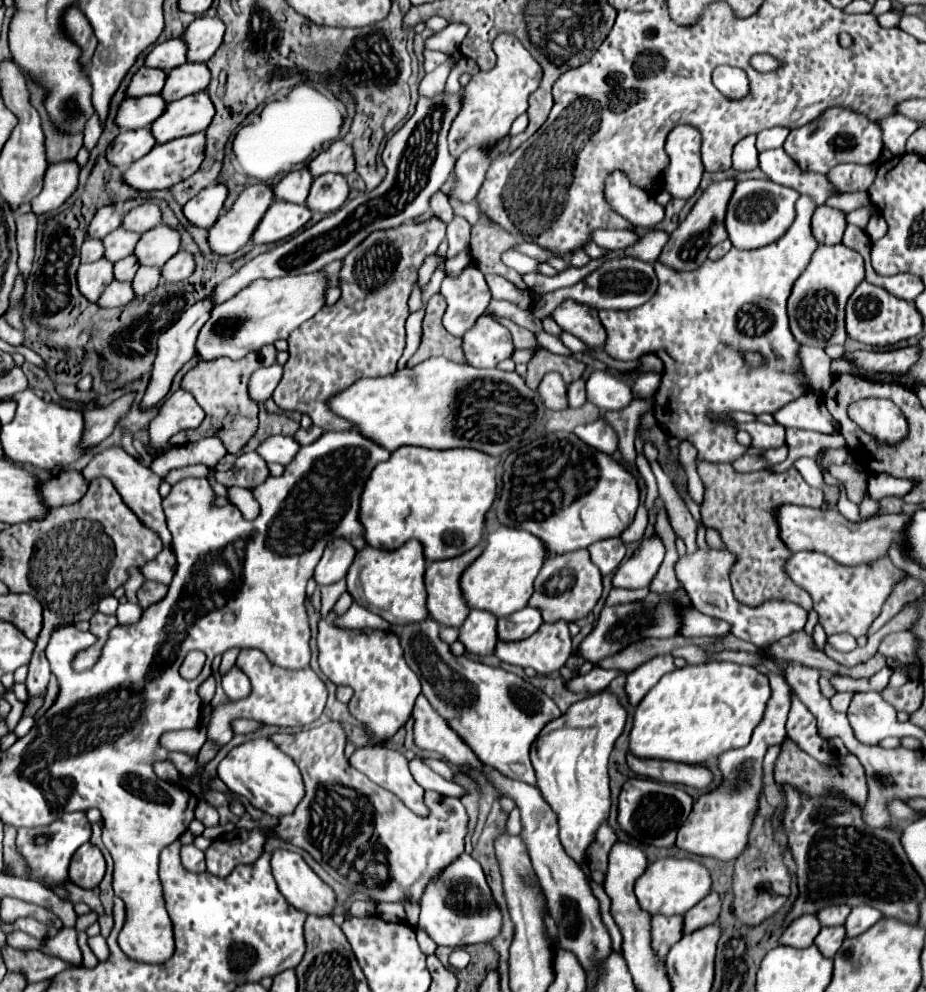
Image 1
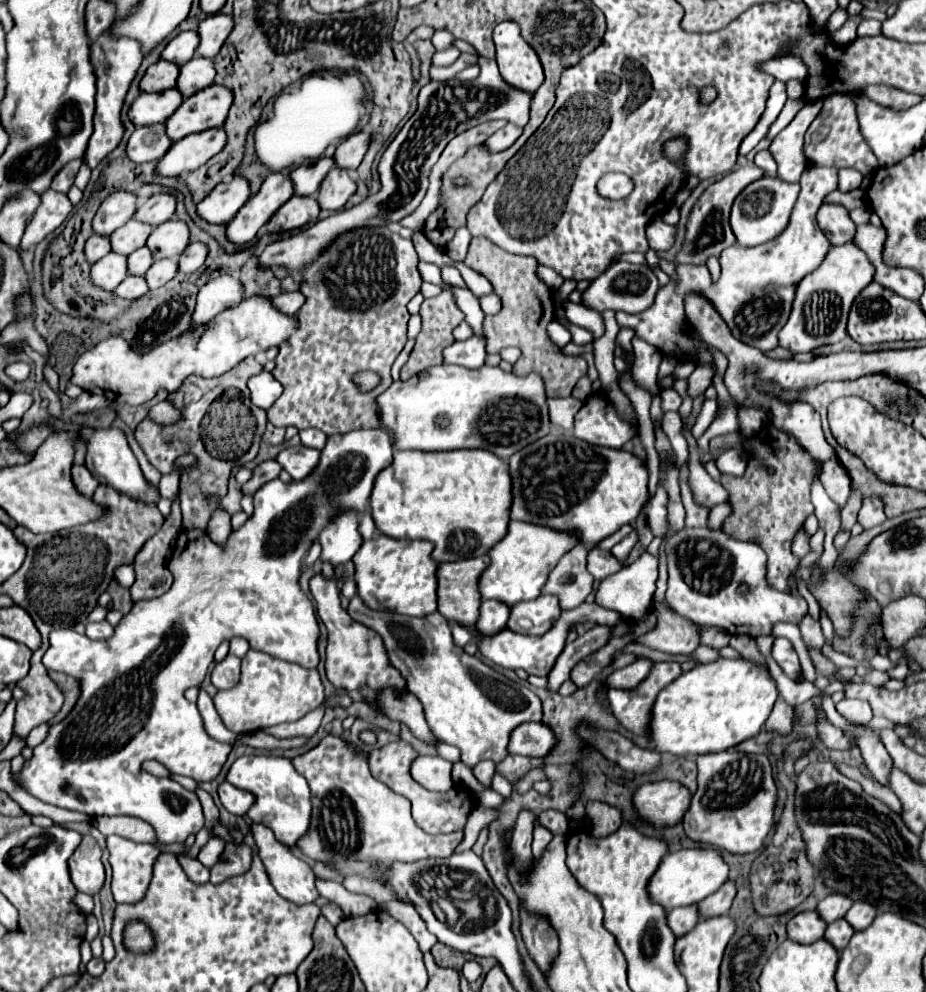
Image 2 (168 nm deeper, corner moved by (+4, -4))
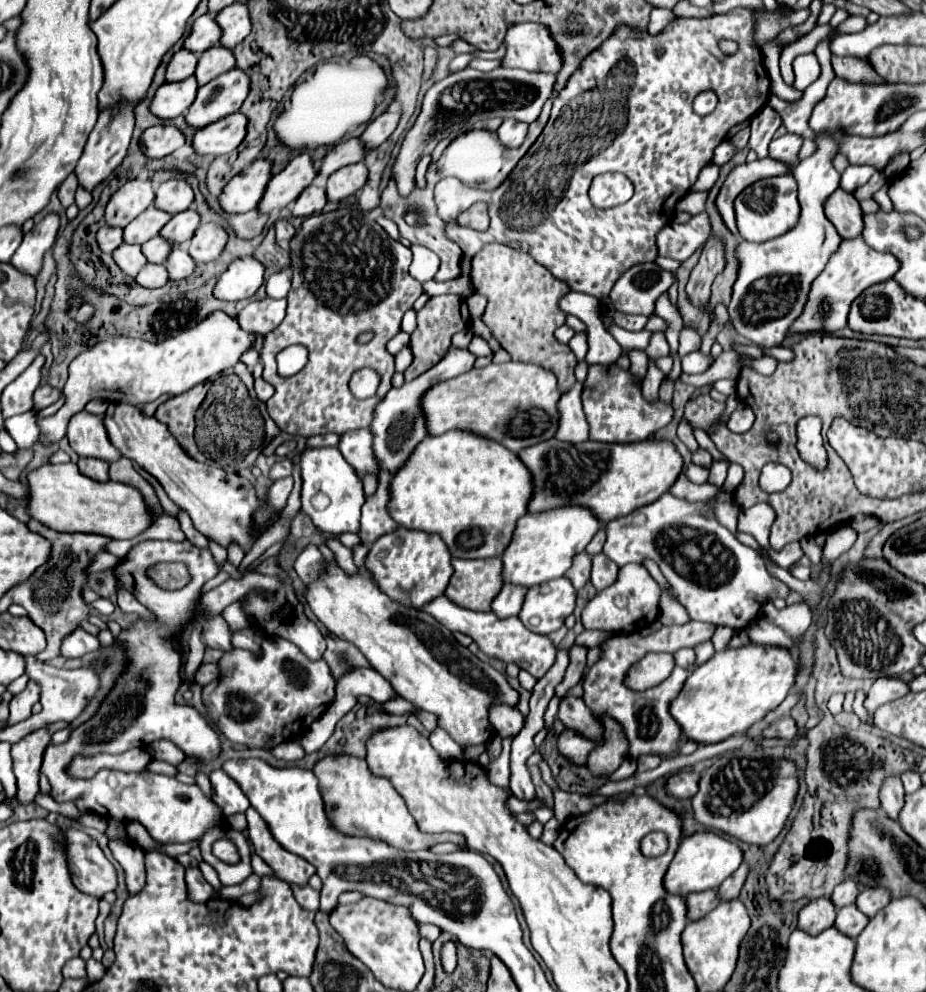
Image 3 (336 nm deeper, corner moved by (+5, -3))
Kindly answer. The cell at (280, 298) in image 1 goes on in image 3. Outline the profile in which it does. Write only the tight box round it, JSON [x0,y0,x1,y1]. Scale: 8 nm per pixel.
[39,311,255,445]

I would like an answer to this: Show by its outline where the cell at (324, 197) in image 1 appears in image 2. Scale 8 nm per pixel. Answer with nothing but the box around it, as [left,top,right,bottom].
[316,168,356,210]

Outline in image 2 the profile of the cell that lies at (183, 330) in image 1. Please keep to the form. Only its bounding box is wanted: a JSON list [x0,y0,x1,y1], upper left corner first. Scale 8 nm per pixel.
[190,276,242,330]

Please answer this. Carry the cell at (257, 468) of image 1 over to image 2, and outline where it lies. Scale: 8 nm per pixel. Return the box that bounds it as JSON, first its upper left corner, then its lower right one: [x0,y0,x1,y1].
[242,460,282,494]

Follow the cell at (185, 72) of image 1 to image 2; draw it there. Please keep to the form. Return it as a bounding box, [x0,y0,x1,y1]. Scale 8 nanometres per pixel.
[176,56,216,98]

